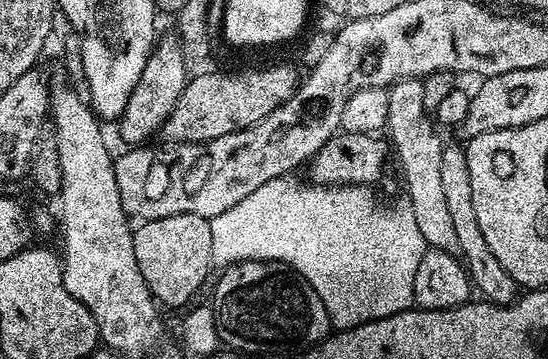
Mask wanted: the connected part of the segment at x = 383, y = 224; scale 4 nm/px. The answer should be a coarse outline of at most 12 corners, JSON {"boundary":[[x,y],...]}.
{"boundary":[[269,179],[212,262],[284,261],[336,330],[415,305],[429,248],[370,185]]}

